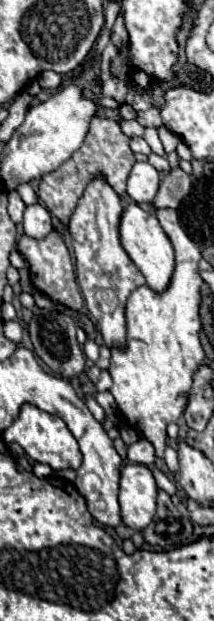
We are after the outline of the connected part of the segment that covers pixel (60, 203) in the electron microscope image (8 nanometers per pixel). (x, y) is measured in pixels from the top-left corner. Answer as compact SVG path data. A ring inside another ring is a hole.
M94 116L90 120L90 130L86 134L86 140L84 144L72 154L70 160L66 160L58 170L54 170L52 174L46 174L42 180L40 180L40 186L38 186L38 200L42 206L48 208L50 214L54 214L58 220L60 220L60 228L62 230L68 230L68 222L70 222L70 216L72 212L76 210L84 190L88 188L88 184L96 178L104 178L112 190L124 198L126 194L126 182L128 182L128 174L134 166L134 154L128 146L130 138L122 134L120 126L114 122L114 120L108 120L108 118L100 118L100 116Z

